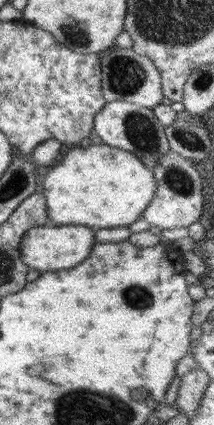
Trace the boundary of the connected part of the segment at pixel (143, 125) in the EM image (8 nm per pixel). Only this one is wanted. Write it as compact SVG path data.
M110 101L94 118L95 133L102 143L109 147L119 147L135 154L149 170L155 167L157 160L170 150L164 125L159 122L151 109L139 107L124 101Z

